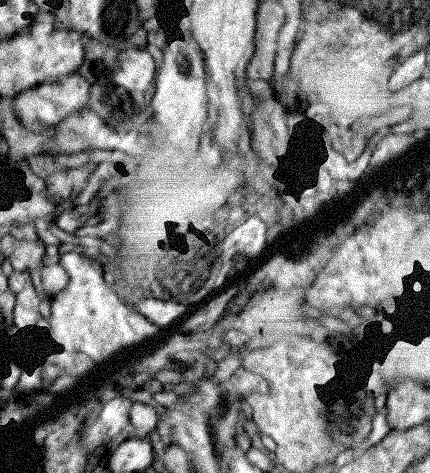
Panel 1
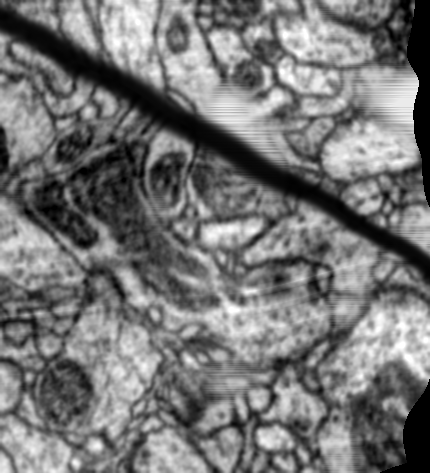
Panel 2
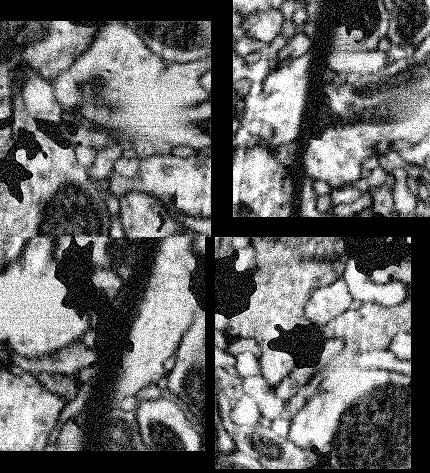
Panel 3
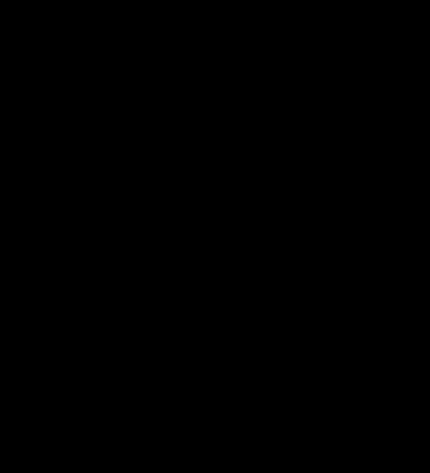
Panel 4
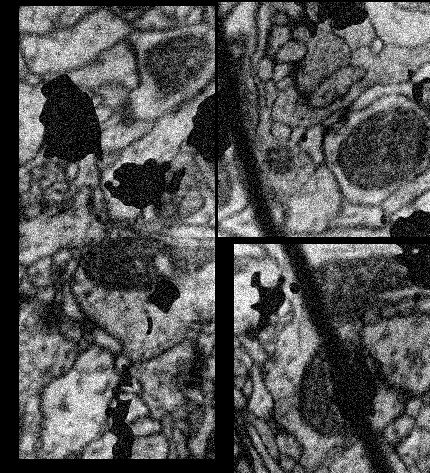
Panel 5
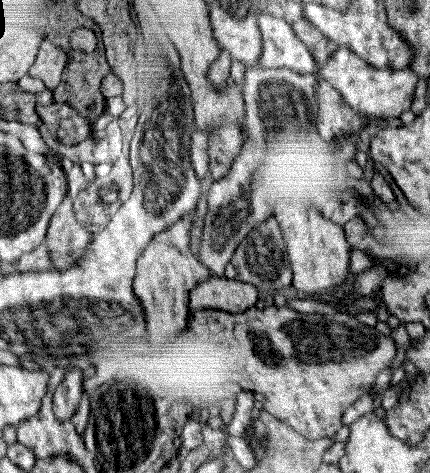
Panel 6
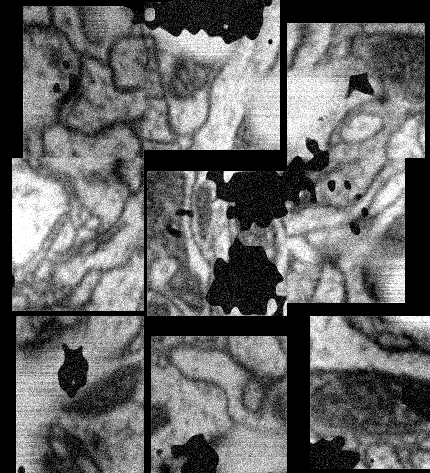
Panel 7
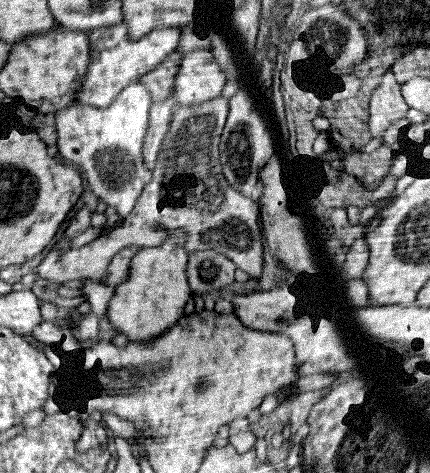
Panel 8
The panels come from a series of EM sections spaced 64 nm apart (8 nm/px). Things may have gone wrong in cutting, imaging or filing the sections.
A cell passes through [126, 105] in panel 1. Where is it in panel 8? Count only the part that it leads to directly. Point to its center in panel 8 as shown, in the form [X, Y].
[199, 80]

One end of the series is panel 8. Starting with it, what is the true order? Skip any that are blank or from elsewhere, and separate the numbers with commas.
8, 7, 6, 5, 3, 2, 1

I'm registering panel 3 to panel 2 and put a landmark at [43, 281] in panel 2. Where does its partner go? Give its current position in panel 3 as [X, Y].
[100, 110]

